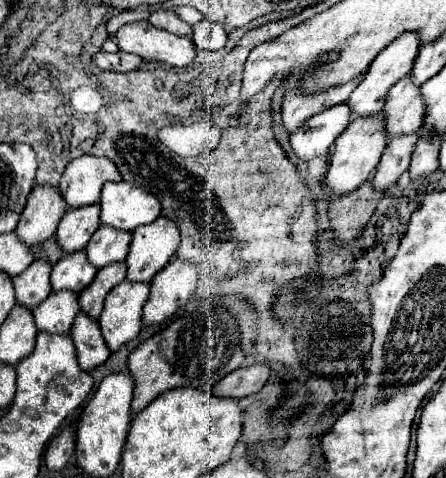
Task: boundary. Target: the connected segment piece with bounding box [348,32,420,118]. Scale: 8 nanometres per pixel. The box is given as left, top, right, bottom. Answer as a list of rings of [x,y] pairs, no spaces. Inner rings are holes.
[[[404,34],[400,36],[398,40],[394,40],[392,44],[388,44],[388,48],[384,48],[384,52],[380,52],[380,56],[376,56],[374,64],[368,68],[368,72],[364,74],[364,80],[358,84],[358,88],[352,92],[352,96],[348,98],[348,108],[352,112],[352,116],[358,116],[358,118],[366,118],[366,116],[374,116],[376,112],[382,112],[384,108],[384,98],[386,98],[386,92],[392,84],[396,84],[396,80],[404,78],[414,60],[416,60],[416,52],[420,48],[420,42],[418,42],[418,36],[416,34]]]

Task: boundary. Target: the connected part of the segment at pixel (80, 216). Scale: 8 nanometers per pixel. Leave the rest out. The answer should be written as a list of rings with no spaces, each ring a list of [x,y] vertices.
[[[84,206],[66,212],[56,230],[56,242],[64,254],[74,254],[86,248],[88,240],[100,226],[100,206]]]

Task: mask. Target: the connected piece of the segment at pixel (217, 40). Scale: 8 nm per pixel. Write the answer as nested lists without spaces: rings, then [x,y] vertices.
[[[202,20],[202,22],[198,22],[194,26],[192,40],[194,40],[196,48],[202,48],[202,50],[220,50],[220,48],[226,46],[226,32],[224,32],[224,28],[220,24]]]

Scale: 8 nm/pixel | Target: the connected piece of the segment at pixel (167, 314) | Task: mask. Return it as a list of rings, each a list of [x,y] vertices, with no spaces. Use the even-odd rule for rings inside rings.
[[[180,258],[170,260],[150,282],[150,296],[142,308],[142,326],[160,326],[174,318],[190,300],[200,278],[200,266]]]

